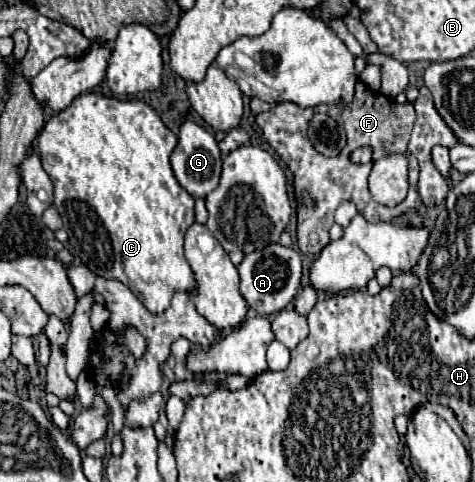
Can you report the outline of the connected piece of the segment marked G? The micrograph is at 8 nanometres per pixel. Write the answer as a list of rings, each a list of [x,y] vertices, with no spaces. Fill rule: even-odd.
[[[185,122],[179,128],[177,146],[171,154],[171,166],[179,184],[193,198],[205,198],[211,190],[215,190],[215,186],[219,184],[219,174],[221,174],[221,152],[219,152],[215,136],[195,122]]]

